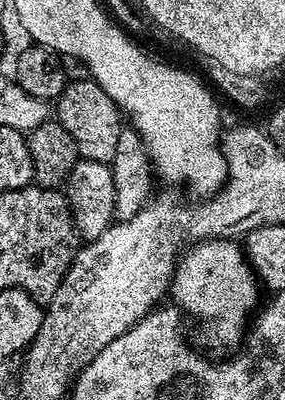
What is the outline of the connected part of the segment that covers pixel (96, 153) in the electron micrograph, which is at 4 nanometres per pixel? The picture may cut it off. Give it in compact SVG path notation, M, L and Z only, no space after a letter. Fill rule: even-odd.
M90 77L73 78L54 103L54 119L70 136L74 137L80 159L111 164L118 149L118 137L122 126L122 112L116 103Z

